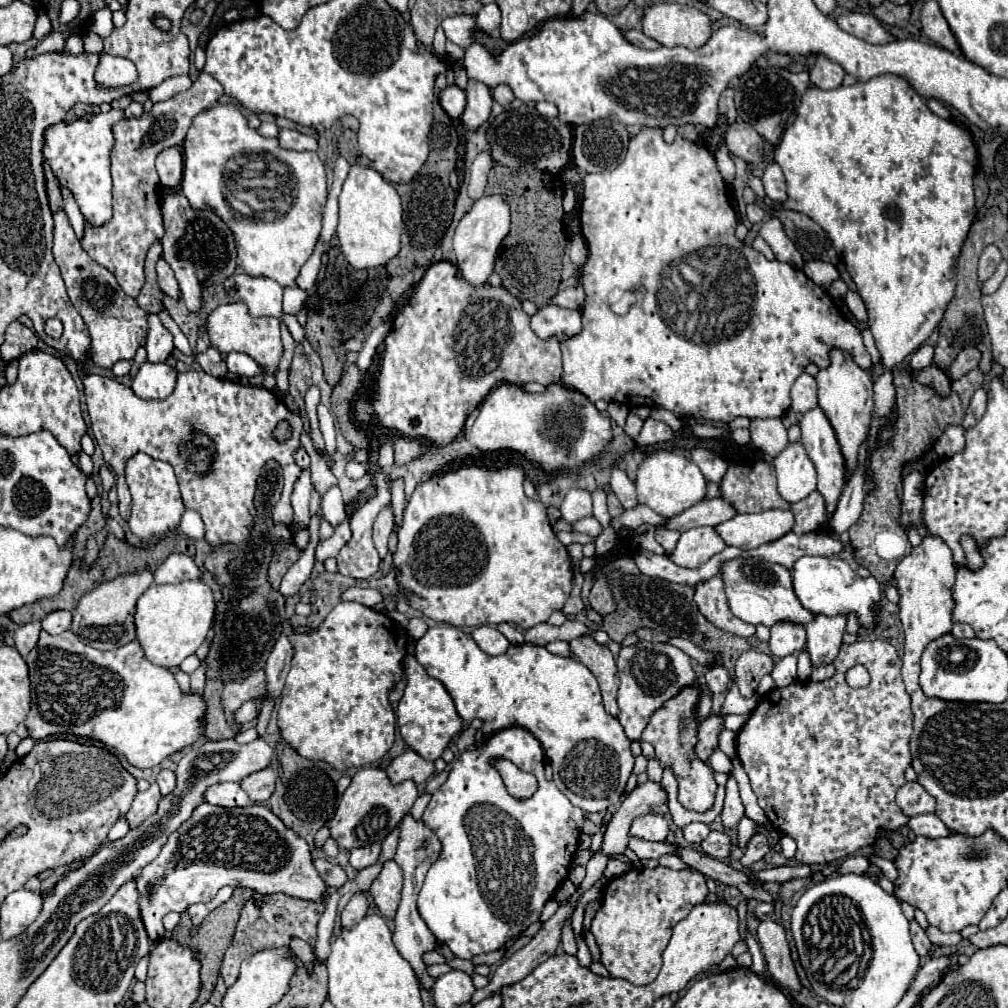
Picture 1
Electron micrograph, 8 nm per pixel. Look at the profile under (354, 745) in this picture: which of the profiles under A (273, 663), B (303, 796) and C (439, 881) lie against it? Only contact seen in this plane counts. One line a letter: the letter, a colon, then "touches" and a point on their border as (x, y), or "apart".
A: touches (290, 662)
B: touches (295, 748)
C: apart

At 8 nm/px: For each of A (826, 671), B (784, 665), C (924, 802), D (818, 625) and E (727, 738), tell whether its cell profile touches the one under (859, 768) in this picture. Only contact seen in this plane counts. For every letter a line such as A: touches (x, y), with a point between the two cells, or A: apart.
A: touches (826, 678)
B: touches (785, 686)
C: touches (897, 803)
D: touches (838, 652)
E: touches (735, 745)

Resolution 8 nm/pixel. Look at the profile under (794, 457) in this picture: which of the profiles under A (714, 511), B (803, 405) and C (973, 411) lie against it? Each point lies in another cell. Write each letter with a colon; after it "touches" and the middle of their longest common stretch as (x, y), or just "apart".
A: apart
B: apart
C: apart

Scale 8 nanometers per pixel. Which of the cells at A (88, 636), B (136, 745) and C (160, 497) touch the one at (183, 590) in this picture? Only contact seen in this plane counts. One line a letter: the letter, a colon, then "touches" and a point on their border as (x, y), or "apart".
A: touches (135, 611)
B: touches (149, 660)
C: apart

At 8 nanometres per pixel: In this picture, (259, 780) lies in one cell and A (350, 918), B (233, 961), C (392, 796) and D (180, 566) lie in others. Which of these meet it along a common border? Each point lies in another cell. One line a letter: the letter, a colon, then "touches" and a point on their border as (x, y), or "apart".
A: apart
B: apart
C: apart
D: apart

